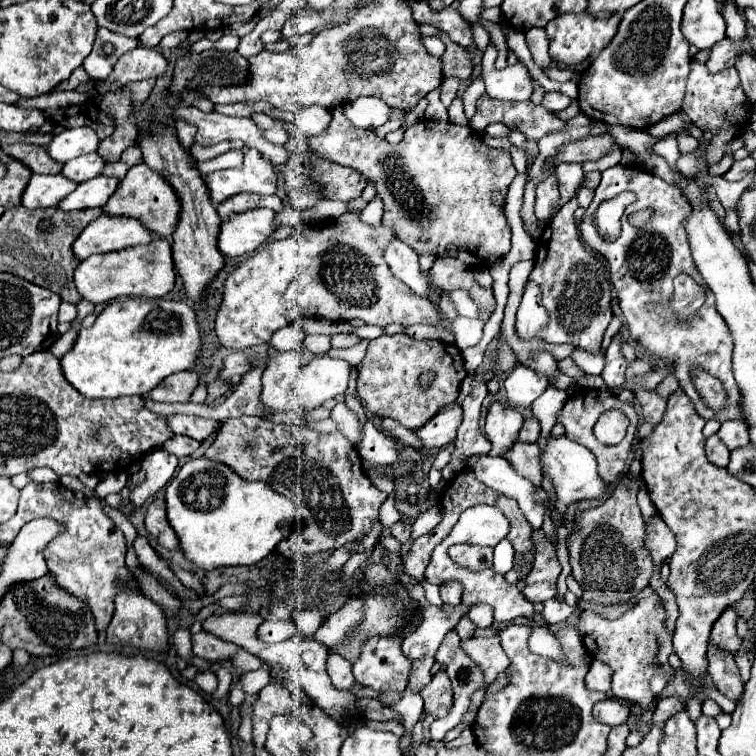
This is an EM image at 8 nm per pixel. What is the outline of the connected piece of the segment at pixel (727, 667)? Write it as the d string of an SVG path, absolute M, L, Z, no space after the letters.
M708 646L708 674L712 676L716 688L730 700L738 700L740 694L744 692L744 682L740 678L740 674L736 674L736 662L734 662L734 654L724 652L724 650L716 650L714 646Z

